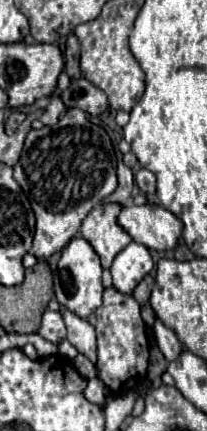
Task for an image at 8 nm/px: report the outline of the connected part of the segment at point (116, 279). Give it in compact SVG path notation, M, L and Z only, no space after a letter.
M129 243L113 261L111 275L113 287L125 295L131 295L139 281L153 269L153 259L149 249L139 243Z

